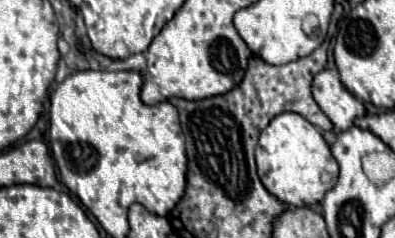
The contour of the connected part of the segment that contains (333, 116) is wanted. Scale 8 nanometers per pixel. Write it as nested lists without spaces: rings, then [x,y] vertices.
[[[320,70],[312,82],[312,94],[322,112],[334,122],[334,132],[348,130],[354,118],[364,114],[362,102],[344,88],[336,70]]]

